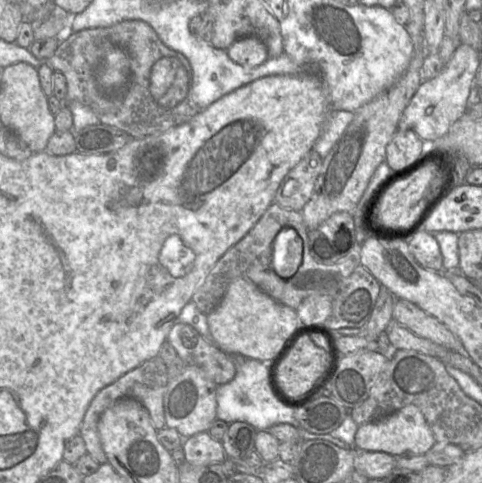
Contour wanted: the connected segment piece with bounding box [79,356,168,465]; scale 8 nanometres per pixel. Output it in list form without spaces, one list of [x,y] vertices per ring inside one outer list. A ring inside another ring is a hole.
[[[157,356],[144,362],[133,370],[130,370],[113,383],[102,388],[91,401],[83,418],[79,432],[79,435],[85,442],[87,453],[100,465],[108,462],[98,434],[98,420],[103,411],[120,398],[131,397],[138,400],[149,412],[155,429],[159,430],[164,428],[166,425],[163,400],[167,385],[167,365],[159,356]]]

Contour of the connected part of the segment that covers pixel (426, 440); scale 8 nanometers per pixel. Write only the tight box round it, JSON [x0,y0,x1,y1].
[354,404,436,456]

